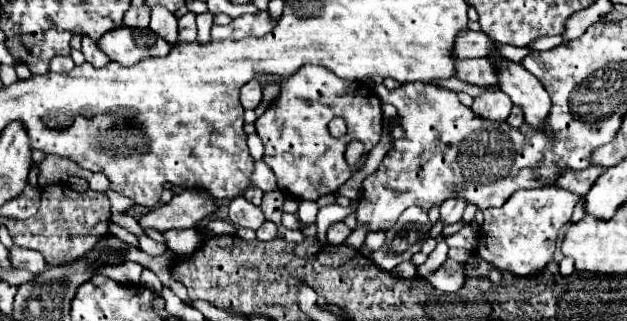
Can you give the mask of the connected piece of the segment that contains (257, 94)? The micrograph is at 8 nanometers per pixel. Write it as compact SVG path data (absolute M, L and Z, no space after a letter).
M251 80L241 88L241 104L245 110L255 110L263 100L263 84L259 80Z

